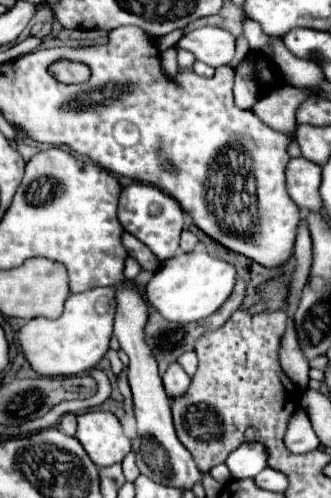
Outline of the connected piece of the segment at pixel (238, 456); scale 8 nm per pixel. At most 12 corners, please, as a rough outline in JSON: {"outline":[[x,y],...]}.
{"outline":[[243,443],[225,461],[233,479],[267,467],[261,443]]}

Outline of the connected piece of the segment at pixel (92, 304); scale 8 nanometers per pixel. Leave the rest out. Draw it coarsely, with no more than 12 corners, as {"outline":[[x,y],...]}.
{"outline":[[115,286],[35,317],[21,349],[43,377],[79,375],[109,351]]}

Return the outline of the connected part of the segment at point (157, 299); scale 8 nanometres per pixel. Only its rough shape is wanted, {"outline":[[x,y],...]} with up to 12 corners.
{"outline":[[179,253],[145,295],[167,321],[203,321],[237,273],[209,253]]}

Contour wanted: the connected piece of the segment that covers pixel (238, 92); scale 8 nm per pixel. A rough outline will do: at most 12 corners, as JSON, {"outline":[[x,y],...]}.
{"outline":[[253,51],[235,67],[235,105],[251,109],[261,97]]}

